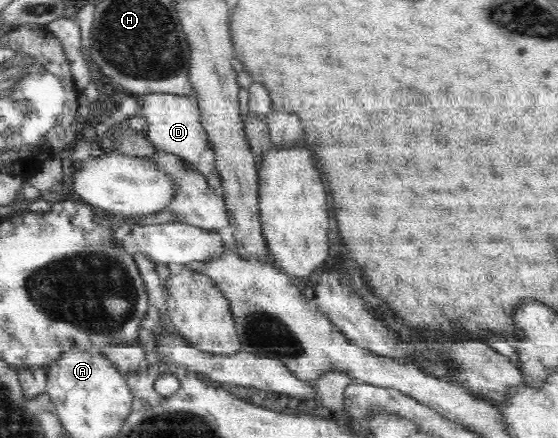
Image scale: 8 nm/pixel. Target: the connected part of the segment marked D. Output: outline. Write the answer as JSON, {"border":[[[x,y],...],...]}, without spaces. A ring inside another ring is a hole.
{"border":[[[147,93],[137,95],[138,115],[147,122],[146,138],[158,149],[178,156],[191,170],[197,170],[206,176],[207,182],[214,189],[221,188],[221,176],[215,162],[215,151],[201,121],[198,98],[173,93]]]}

